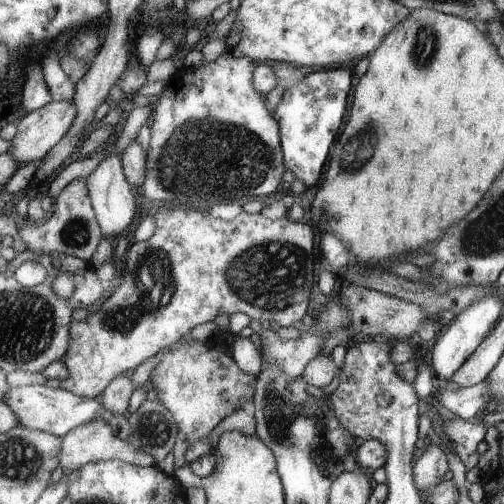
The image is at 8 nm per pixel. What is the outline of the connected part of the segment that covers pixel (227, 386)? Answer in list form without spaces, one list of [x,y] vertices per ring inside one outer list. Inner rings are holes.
[[[181,338],[175,345],[171,346],[171,351],[169,351],[168,353],[164,354],[161,361],[159,362],[159,364],[157,364],[157,366],[155,366],[155,368],[153,369],[153,371],[151,372],[151,380],[153,380],[154,385],[156,386],[156,391],[159,393],[160,399],[162,400],[162,403],[173,413],[174,416],[174,420],[175,422],[179,425],[179,434],[181,434],[181,439],[185,440],[185,442],[187,442],[188,446],[191,446],[194,442],[199,442],[199,440],[203,440],[203,438],[209,438],[209,434],[211,434],[211,432],[213,432],[213,430],[215,430],[215,428],[217,428],[217,426],[219,426],[219,424],[221,424],[221,422],[223,422],[223,420],[225,420],[225,418],[227,418],[227,416],[231,416],[231,414],[233,414],[233,412],[235,412],[236,410],[241,409],[243,406],[249,406],[251,405],[251,402],[254,400],[254,396],[256,393],[256,386],[257,386],[257,377],[253,376],[252,374],[246,373],[238,364],[237,361],[232,357],[232,353],[231,351],[225,350],[225,348],[223,348],[223,346],[221,346],[221,348],[219,348],[219,346],[217,346],[215,341],[208,341],[208,342],[204,342],[204,343],[196,343],[196,344],[180,344],[181,342],[183,342],[183,339],[187,339],[187,338]]]

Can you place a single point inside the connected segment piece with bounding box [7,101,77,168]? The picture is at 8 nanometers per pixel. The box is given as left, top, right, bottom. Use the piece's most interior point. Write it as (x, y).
(39, 131)

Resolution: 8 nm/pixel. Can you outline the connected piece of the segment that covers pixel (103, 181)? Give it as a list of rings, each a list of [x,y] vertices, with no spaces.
[[[121,155],[105,157],[93,170],[88,178],[89,192],[96,210],[96,217],[104,232],[104,238],[112,238],[115,242],[119,236],[125,236],[127,228],[133,224],[137,216],[137,196],[129,184],[124,171]]]

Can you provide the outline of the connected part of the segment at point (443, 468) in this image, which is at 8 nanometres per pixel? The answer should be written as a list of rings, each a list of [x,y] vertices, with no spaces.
[[[429,443],[426,446],[425,453],[415,461],[416,485],[423,493],[423,489],[428,489],[443,480],[443,476],[449,472],[449,462],[447,454],[434,445]]]

